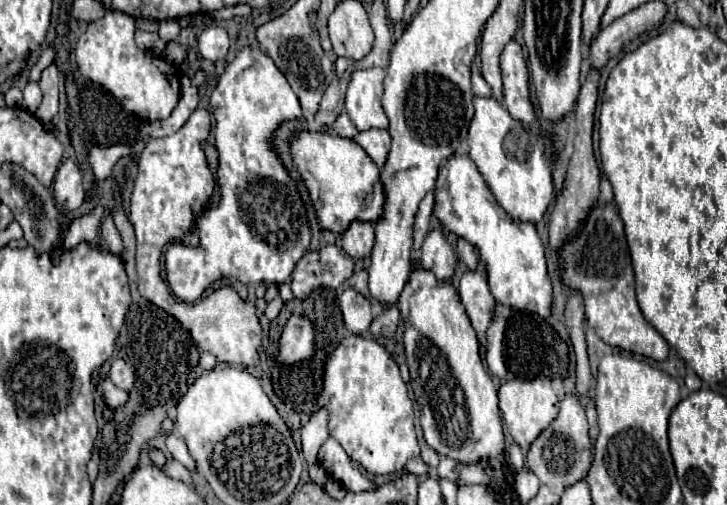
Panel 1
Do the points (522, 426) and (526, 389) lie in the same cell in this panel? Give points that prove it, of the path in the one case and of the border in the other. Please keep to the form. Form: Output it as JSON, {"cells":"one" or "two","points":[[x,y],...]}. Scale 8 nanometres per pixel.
{"cells":"one","points":[[526,408]]}

